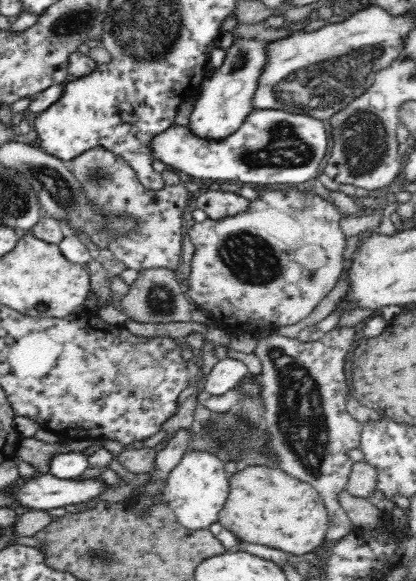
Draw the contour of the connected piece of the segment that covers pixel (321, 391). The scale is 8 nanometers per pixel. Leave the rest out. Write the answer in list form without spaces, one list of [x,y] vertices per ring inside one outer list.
[[[352,326],[334,327],[322,338],[312,342],[301,342],[297,338],[271,331],[257,337],[258,342],[253,351],[254,355],[258,355],[262,361],[263,370],[259,380],[266,432],[270,432],[270,450],[278,458],[278,466],[284,472],[300,478],[302,482],[312,484],[318,490],[328,512],[324,546],[318,549],[320,555],[327,551],[329,542],[339,541],[344,535],[350,534],[354,528],[353,522],[338,502],[338,495],[346,489],[352,465],[355,463],[354,458],[350,456],[350,450],[359,448],[360,434],[362,434],[362,423],[352,418],[348,412],[348,384],[344,372],[346,356],[354,346],[354,336],[356,331]]]

